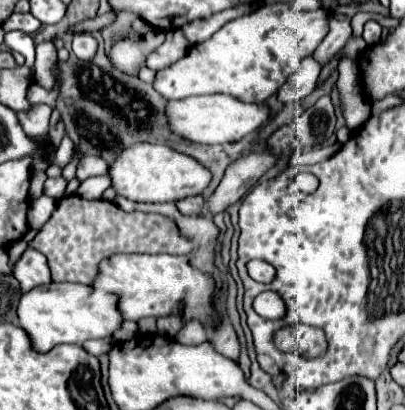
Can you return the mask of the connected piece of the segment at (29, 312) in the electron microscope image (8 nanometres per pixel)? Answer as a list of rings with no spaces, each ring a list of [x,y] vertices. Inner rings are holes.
[[[49,283],[37,289],[31,289],[21,297],[17,309],[19,325],[31,337],[31,343],[37,351],[51,351],[55,345],[77,343],[83,345],[89,339],[107,339],[123,323],[119,311],[119,297],[115,293],[105,293],[91,289],[91,285],[79,283]]]

